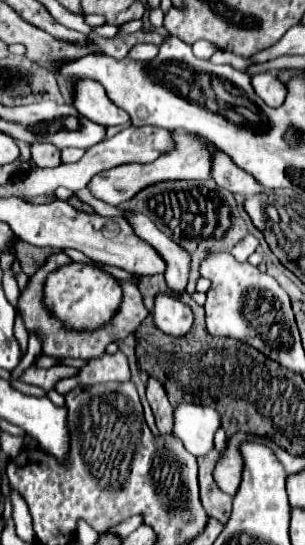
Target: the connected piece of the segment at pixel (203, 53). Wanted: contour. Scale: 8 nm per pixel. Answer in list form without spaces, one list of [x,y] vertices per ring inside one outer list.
[[[197,41],[197,43],[193,43],[193,53],[195,53],[199,59],[209,59],[215,51],[217,51],[217,47],[211,45],[209,41]]]

